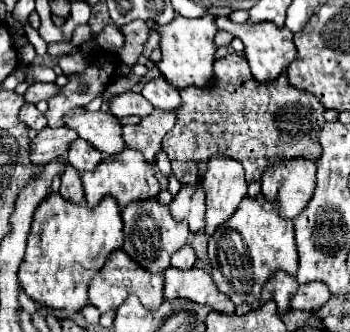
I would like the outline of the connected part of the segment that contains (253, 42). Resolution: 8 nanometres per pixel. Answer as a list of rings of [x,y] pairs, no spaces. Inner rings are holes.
[[[217,16],[217,28],[237,36],[245,44],[247,62],[251,66],[253,76],[259,82],[267,82],[267,80],[277,78],[297,56],[297,50],[295,50],[295,44],[293,44],[293,32],[287,30],[285,26],[277,28],[277,26],[271,26],[269,22],[257,22],[257,24],[255,22],[243,22],[243,24],[235,24],[235,22],[231,22],[225,16]]]

